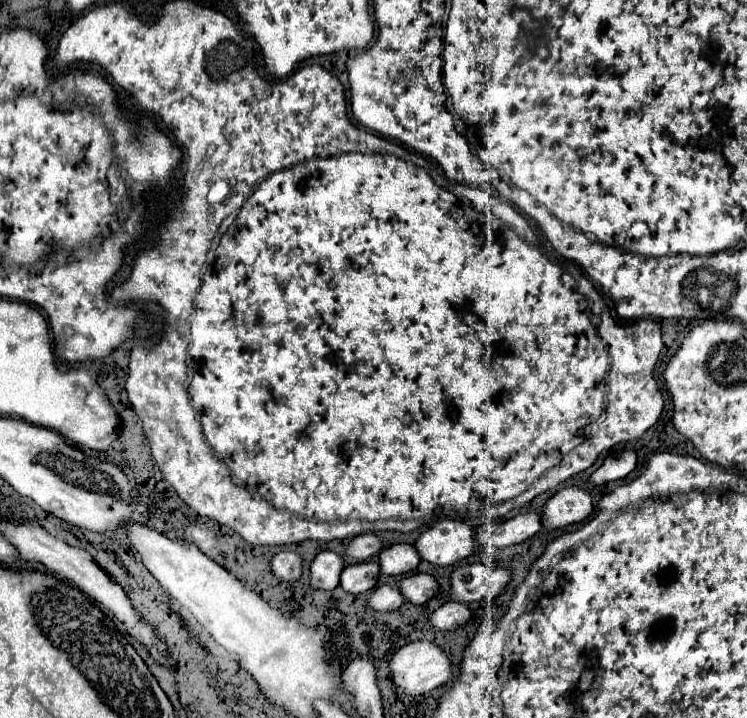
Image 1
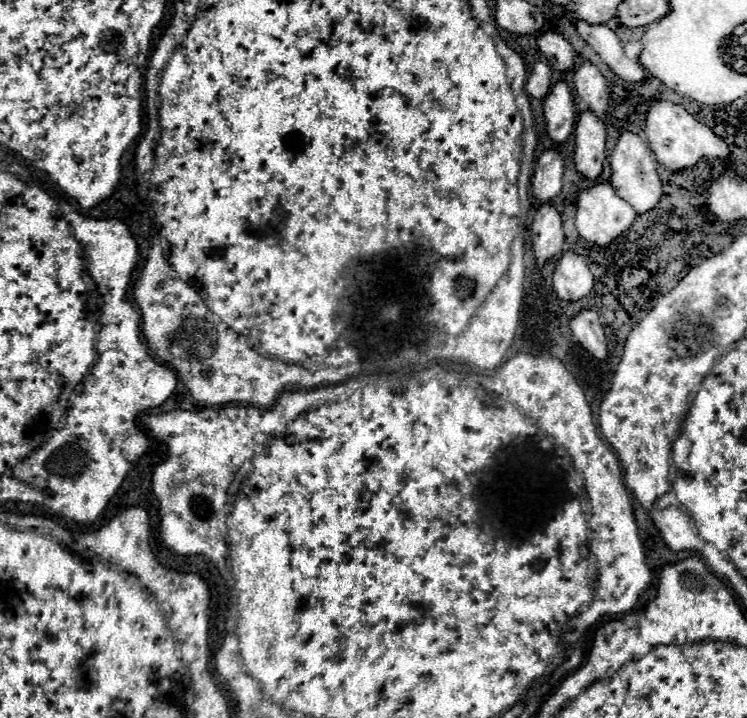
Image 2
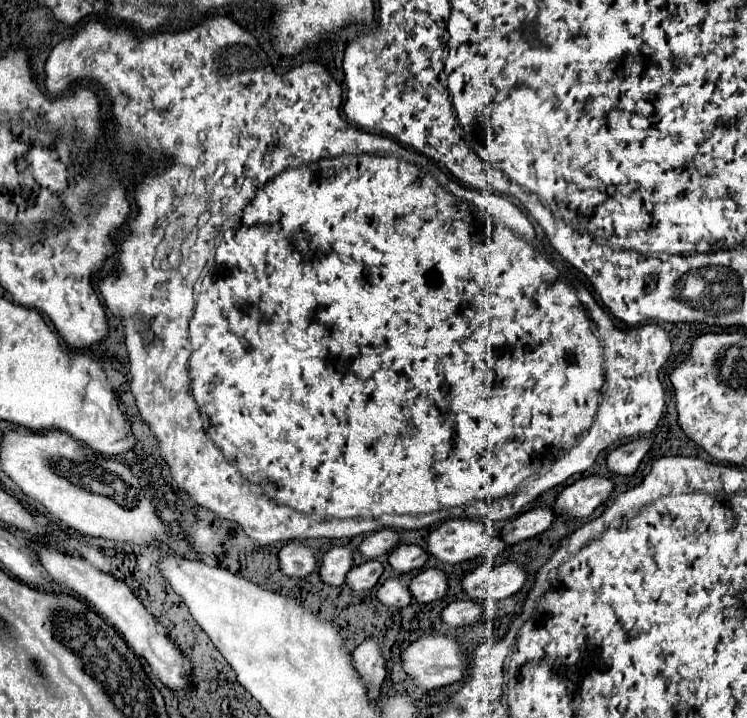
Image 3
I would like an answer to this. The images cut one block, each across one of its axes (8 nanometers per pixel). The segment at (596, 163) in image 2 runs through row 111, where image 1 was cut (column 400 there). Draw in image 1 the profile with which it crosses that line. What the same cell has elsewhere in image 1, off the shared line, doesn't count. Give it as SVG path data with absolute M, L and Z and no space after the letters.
M412 574L402 578L400 592L412 604L426 604L440 592L440 584L430 574Z

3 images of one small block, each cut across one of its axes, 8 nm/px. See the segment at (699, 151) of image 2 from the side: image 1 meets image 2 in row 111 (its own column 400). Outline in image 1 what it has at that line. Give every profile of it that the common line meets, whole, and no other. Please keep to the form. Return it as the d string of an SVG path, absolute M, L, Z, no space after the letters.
M414 640L406 646L402 646L394 658L390 660L390 668L392 668L392 680L406 690L406 694L426 694L442 684L446 684L448 680L452 680L452 660L444 654L444 650L428 640Z

